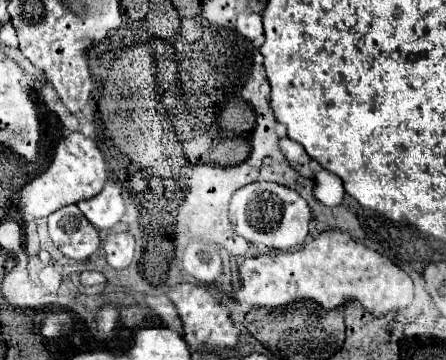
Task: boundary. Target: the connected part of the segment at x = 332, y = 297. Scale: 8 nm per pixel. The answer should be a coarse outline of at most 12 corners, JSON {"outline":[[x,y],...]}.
{"outline":[[346,232],[240,262],[232,298],[412,304],[412,278]]}

